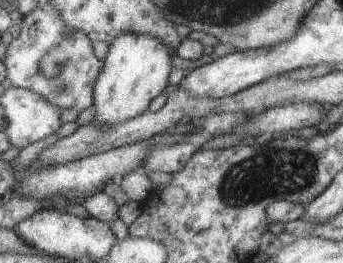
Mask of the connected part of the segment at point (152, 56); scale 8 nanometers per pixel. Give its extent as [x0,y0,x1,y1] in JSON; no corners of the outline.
[95,33,177,127]

